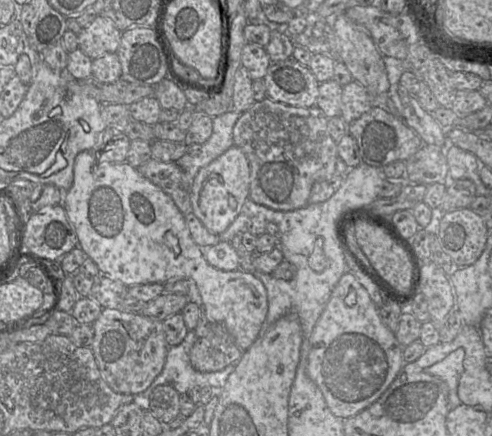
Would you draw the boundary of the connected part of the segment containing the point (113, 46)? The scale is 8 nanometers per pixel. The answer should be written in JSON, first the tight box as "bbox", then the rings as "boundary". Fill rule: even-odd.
{"bbox":[77,14,121,60],"boundary":[[[100,14],[77,35],[78,48],[92,60],[116,53],[121,34],[109,18]]]}

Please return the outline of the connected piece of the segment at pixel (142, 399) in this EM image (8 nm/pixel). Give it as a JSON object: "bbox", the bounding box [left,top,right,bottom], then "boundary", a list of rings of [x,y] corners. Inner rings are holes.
{"bbox":[134,330,234,411],"boundary":[[[188,330],[184,340],[169,347],[162,372],[156,377],[145,392],[134,395],[134,403],[144,411],[149,411],[152,392],[160,385],[171,385],[181,395],[194,387],[221,387],[225,385],[228,376],[234,370],[232,363],[221,371],[199,372],[190,362],[190,350],[197,336],[193,330]]]}

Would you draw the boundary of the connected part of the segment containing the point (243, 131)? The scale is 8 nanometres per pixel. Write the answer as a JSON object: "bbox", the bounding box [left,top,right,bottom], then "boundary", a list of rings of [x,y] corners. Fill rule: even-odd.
{"bbox":[233,97,337,211],"boundary":[[[267,97],[243,112],[234,126],[233,139],[249,162],[252,201],[279,211],[308,205],[314,183],[336,173],[337,142],[328,132],[327,121],[317,106],[293,107]]]}

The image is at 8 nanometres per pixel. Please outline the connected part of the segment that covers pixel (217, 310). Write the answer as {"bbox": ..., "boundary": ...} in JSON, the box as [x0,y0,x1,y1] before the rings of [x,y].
{"bbox":[62,151,268,351],"boundary":[[[91,151],[80,152],[74,162],[73,183],[63,193],[62,206],[77,235],[78,247],[95,262],[101,275],[120,281],[127,287],[164,284],[172,278],[191,280],[200,293],[208,321],[223,325],[242,351],[247,350],[261,334],[268,312],[267,291],[261,280],[241,268],[222,271],[211,266],[204,250],[192,239],[185,216],[171,196],[128,162],[102,162]]]}

